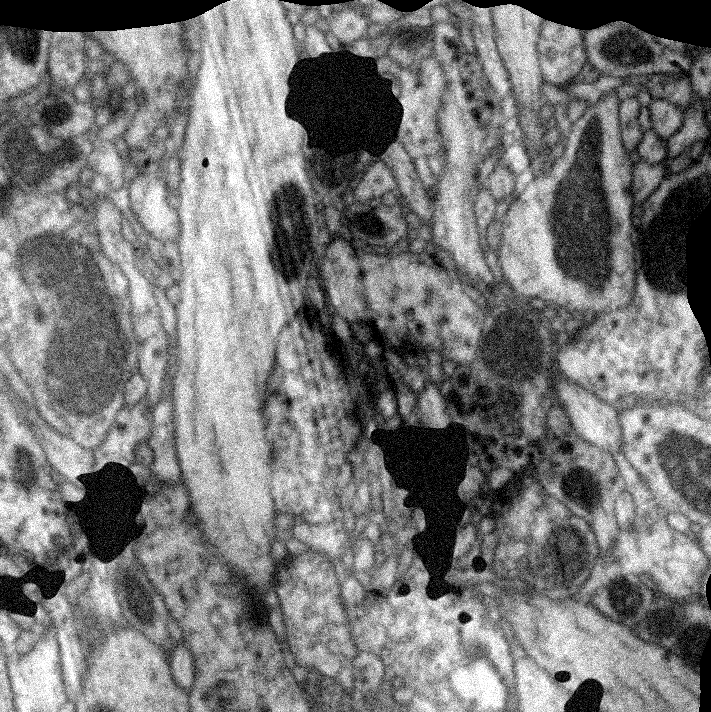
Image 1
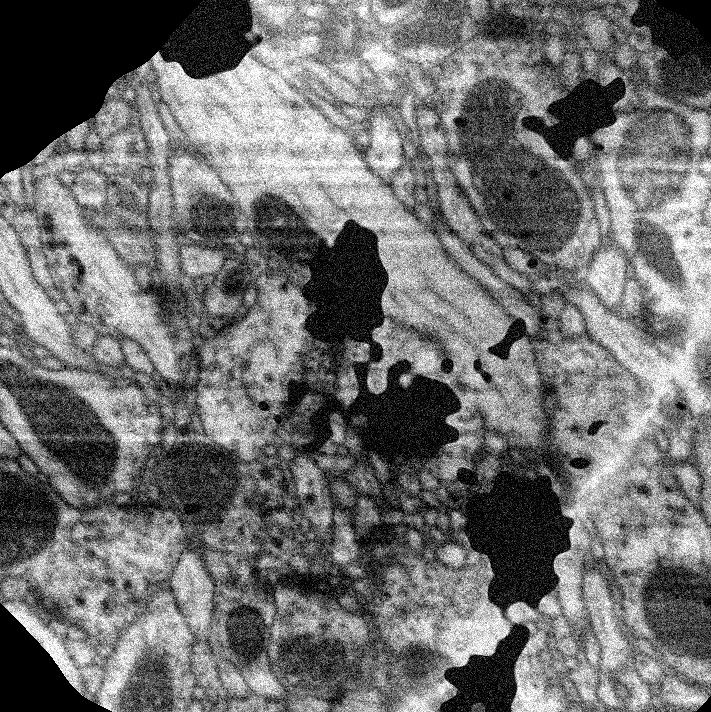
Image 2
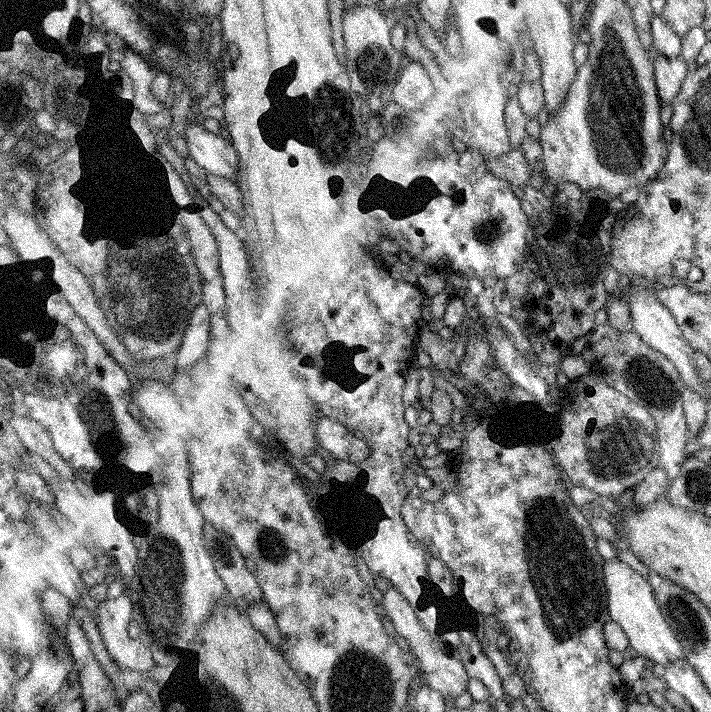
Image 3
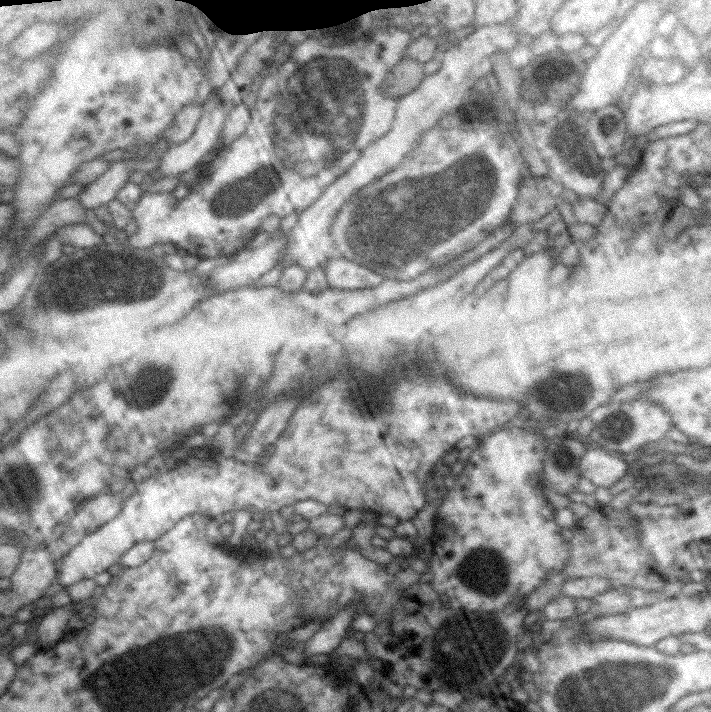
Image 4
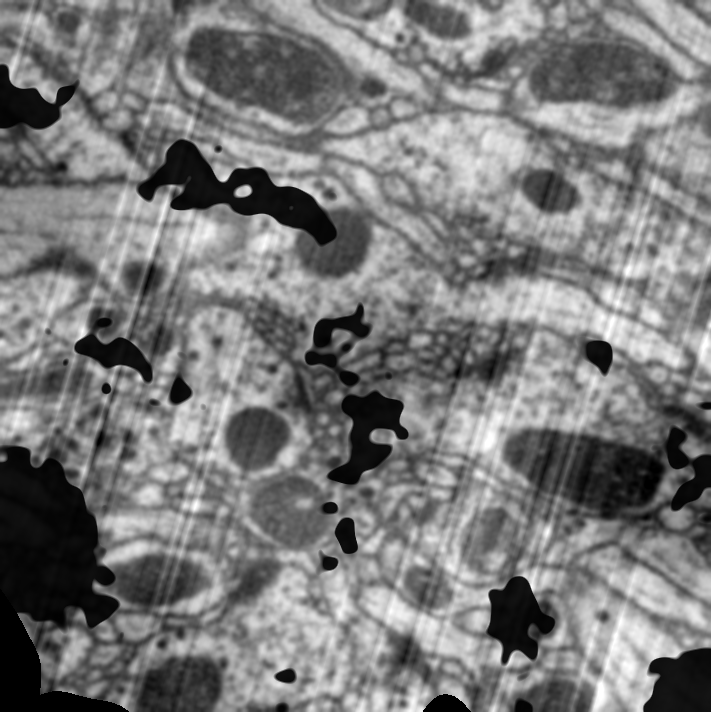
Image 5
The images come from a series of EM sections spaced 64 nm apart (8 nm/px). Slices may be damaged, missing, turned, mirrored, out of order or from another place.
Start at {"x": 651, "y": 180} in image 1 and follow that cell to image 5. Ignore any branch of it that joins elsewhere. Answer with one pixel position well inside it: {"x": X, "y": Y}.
{"x": 133, "y": 627}

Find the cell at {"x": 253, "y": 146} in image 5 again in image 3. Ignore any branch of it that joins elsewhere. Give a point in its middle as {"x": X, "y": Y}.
{"x": 234, "y": 266}

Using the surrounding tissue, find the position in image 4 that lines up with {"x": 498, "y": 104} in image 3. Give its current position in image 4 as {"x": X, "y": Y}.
{"x": 609, "y": 568}

